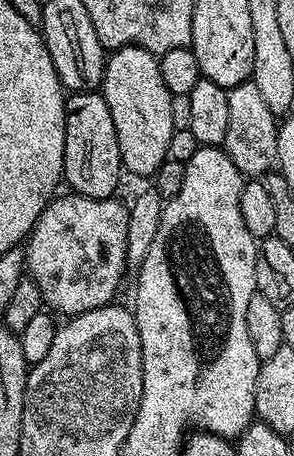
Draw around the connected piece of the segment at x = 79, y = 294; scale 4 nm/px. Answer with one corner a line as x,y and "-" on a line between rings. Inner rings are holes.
72,191
66,194
49,202
23,248
25,269
39,287
42,302
54,314
68,319
110,304
120,291
127,270
129,210
126,202
113,197
100,201

